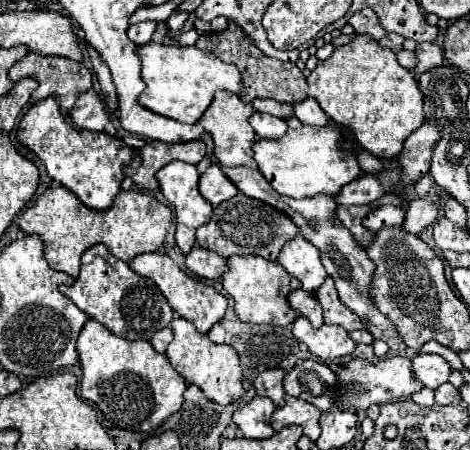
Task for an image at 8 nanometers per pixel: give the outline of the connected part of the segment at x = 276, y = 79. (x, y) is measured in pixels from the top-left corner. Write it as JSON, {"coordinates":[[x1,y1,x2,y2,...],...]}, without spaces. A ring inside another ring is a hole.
{"coordinates":[[228,22,228,28,224,32,208,32,208,34,202,34,196,40,196,46,200,50,212,52,220,60,230,62,230,64,234,64,240,70,244,88,242,88,242,92,238,96,244,102,252,102,254,98,270,98,270,100,276,100,280,104,296,104,296,102,300,102,300,100,306,98,308,84,306,84,306,78,300,72,300,68,296,64,292,64,292,62,288,64,288,62,280,62,276,58,264,56,246,38,246,34,242,32,242,28,238,28,238,24,234,24,234,22]]}

